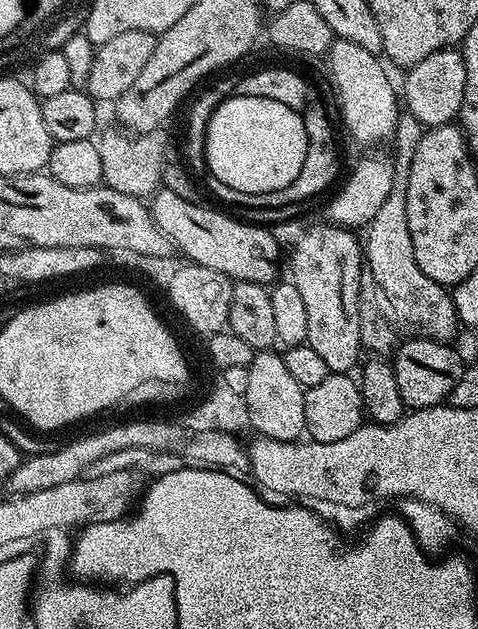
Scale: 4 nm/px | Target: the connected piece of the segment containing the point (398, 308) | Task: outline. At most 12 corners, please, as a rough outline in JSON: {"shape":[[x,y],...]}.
{"shape":[[391,186],[363,258],[393,325],[452,343],[452,293],[415,262],[407,188]]}

